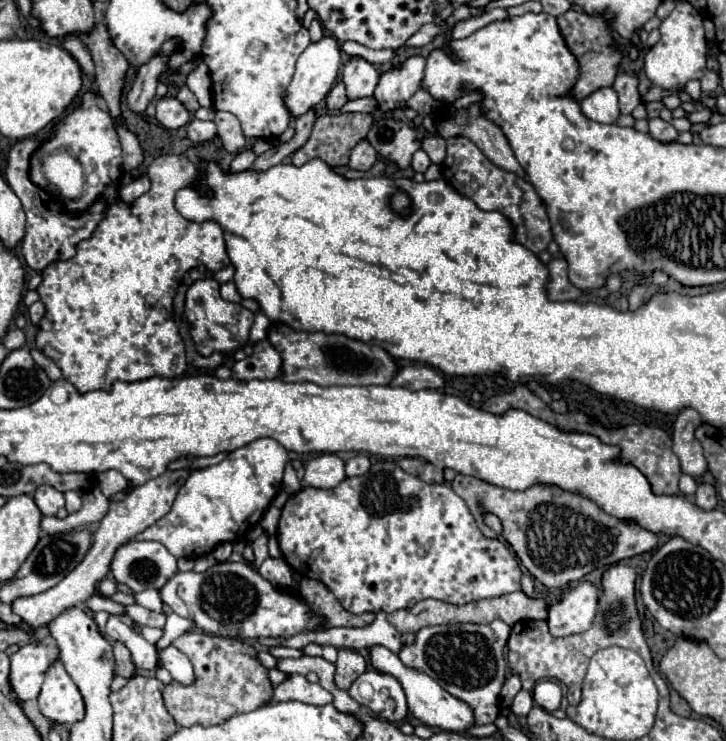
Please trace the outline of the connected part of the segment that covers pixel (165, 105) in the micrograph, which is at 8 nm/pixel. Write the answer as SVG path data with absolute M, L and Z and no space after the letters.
M160 97L154 101L156 105L156 119L160 121L160 125L164 125L166 129L180 129L190 121L190 113L188 109L176 99L176 97Z

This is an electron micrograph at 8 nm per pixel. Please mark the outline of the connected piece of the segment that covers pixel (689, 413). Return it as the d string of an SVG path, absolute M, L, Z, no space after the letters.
M684 409L678 413L678 419L672 429L672 451L680 459L682 473L690 477L700 477L708 471L708 461L704 459L702 447L694 437L694 431L700 423L702 421L698 411Z

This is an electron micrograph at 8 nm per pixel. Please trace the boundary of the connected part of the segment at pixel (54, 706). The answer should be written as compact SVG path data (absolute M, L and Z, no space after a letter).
M60 661L46 671L38 705L42 715L54 723L72 725L84 717L84 699Z

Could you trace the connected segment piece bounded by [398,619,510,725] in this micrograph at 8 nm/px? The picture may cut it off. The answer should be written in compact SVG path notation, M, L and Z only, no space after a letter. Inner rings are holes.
M496 619L486 625L464 623L464 625L438 625L422 627L416 633L412 645L404 645L398 653L406 667L430 675L438 685L442 685L450 695L466 701L474 709L476 725L494 723L500 713L500 691L506 680L507 661L504 645L507 644L510 627ZM450 657L472 657L470 661L460 661L462 667L450 667Z

